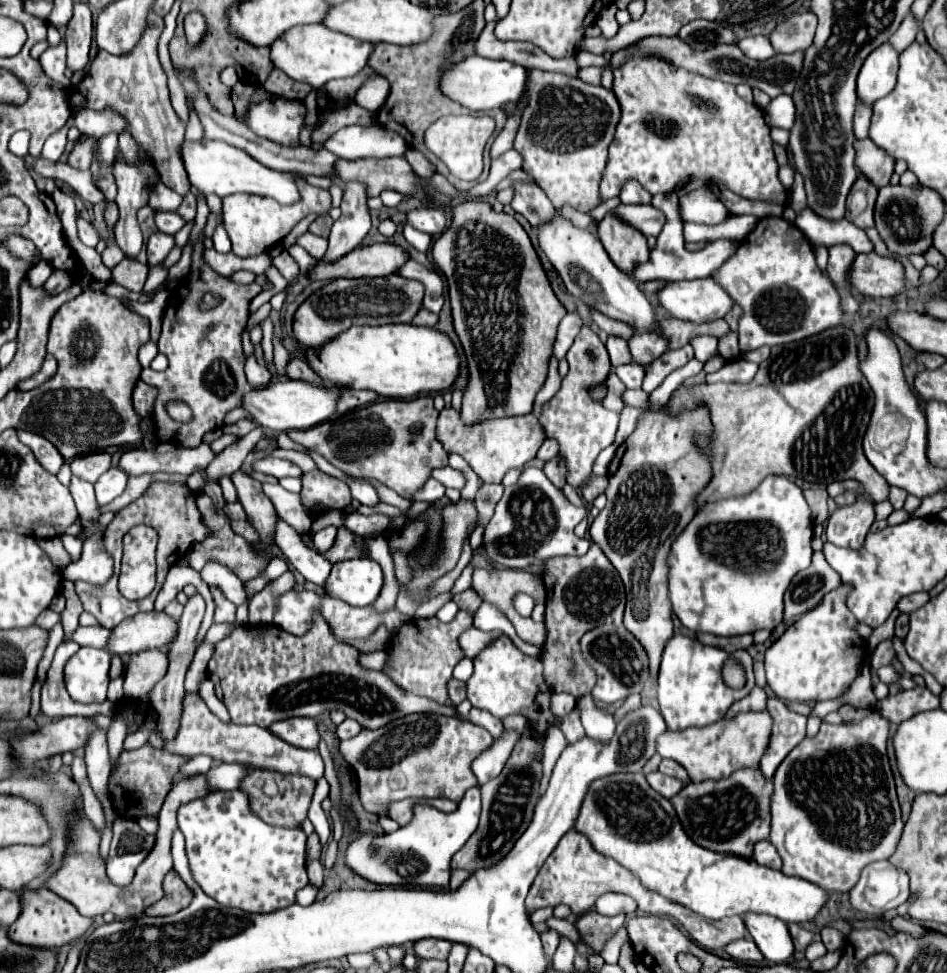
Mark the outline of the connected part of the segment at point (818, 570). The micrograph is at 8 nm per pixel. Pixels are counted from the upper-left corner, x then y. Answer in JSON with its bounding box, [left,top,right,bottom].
[785,553,839,619]

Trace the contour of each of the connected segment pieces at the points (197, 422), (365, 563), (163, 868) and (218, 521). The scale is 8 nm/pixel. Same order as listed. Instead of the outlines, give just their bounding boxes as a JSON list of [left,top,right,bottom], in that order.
[[141,213,261,447],[325,559,383,605],[47,775,209,919],[184,493,269,581]]

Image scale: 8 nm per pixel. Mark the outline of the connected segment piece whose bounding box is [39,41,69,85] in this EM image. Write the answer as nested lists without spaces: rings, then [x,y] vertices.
[[[61,41],[55,47],[49,47],[41,57],[39,63],[43,67],[43,71],[55,79],[61,85],[69,85],[69,79],[65,77],[65,41]]]

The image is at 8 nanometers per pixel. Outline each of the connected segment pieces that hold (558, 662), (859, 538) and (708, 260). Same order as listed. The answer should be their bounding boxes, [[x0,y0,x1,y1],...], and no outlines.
[[543,543,625,697],[827,499,873,551],[633,191,741,283]]

